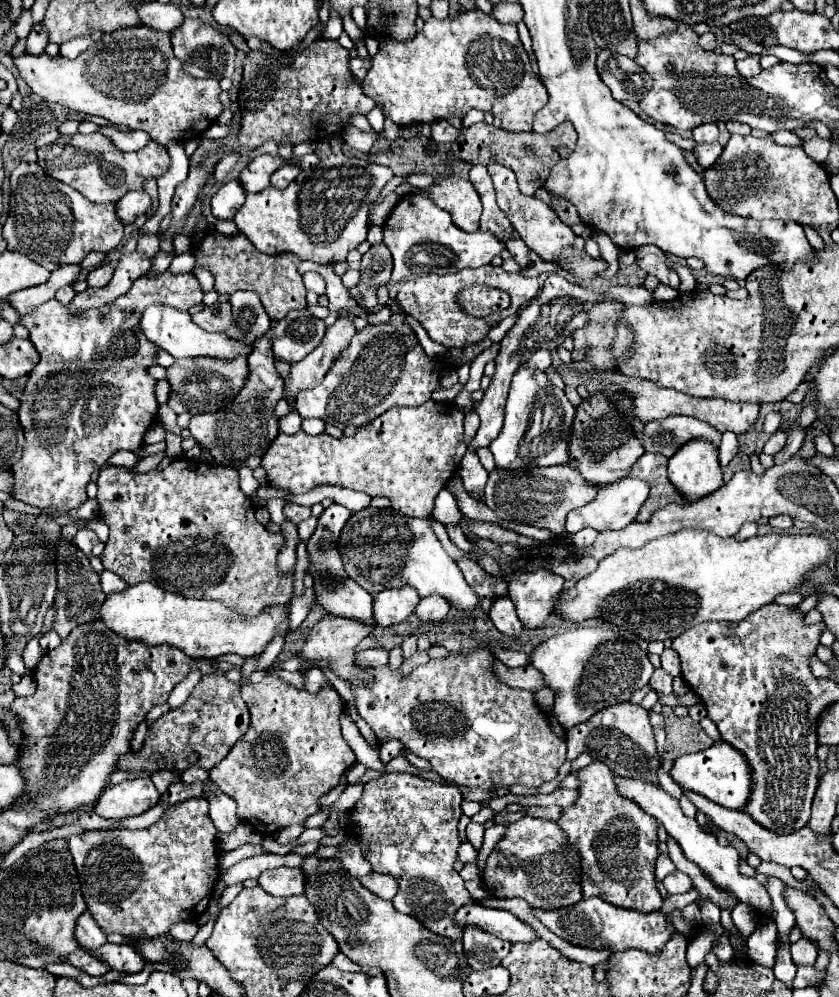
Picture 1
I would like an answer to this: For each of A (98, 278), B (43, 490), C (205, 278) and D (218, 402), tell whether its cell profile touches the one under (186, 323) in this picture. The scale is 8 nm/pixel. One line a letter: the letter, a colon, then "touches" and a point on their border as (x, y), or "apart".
A: apart
B: touches (142, 314)
C: apart
D: touches (210, 357)

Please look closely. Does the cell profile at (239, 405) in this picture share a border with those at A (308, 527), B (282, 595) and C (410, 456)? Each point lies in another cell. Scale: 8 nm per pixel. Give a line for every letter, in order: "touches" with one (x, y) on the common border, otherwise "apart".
A: apart
B: touches (227, 466)
C: touches (270, 444)

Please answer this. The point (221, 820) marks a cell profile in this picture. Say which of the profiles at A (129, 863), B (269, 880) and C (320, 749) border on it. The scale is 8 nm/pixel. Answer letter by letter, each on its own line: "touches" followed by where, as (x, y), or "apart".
A: touches (209, 817)
B: apart
C: touches (233, 800)

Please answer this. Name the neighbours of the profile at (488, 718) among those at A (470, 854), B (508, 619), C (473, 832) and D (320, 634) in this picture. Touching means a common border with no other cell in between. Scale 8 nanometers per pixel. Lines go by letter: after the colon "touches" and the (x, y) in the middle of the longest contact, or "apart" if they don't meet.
A: apart
B: apart
C: apart
D: touches (360, 671)

